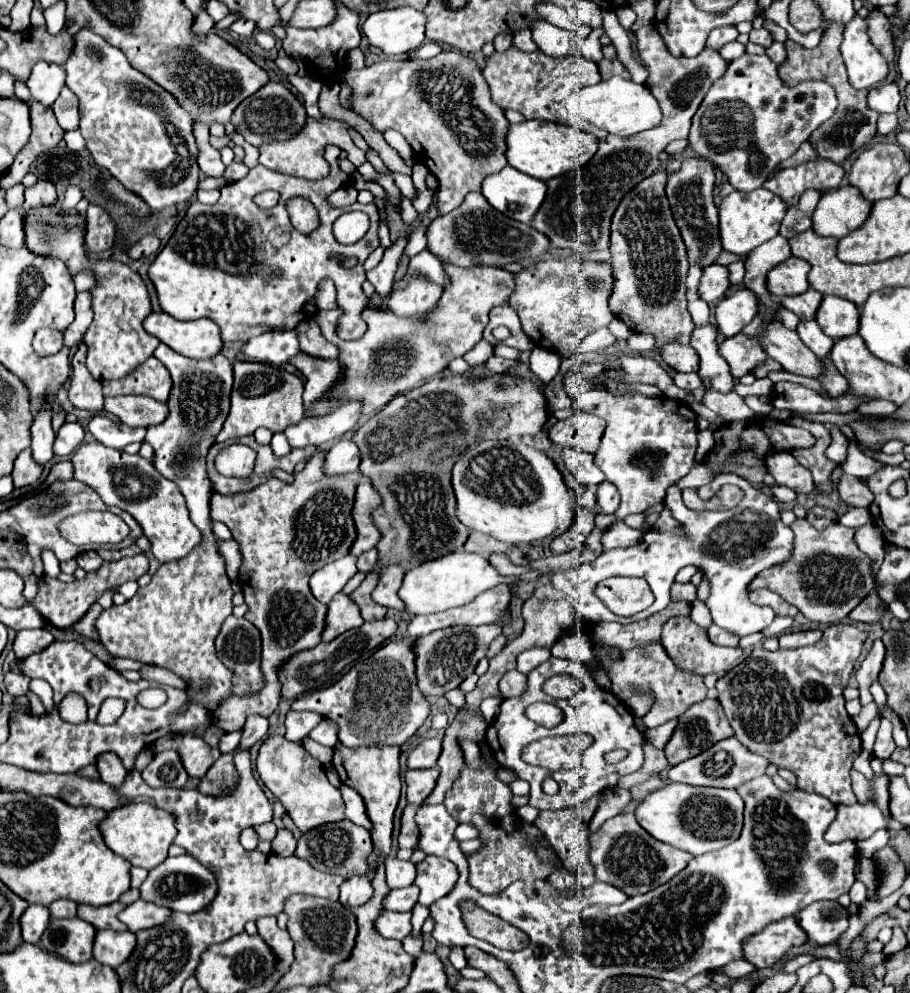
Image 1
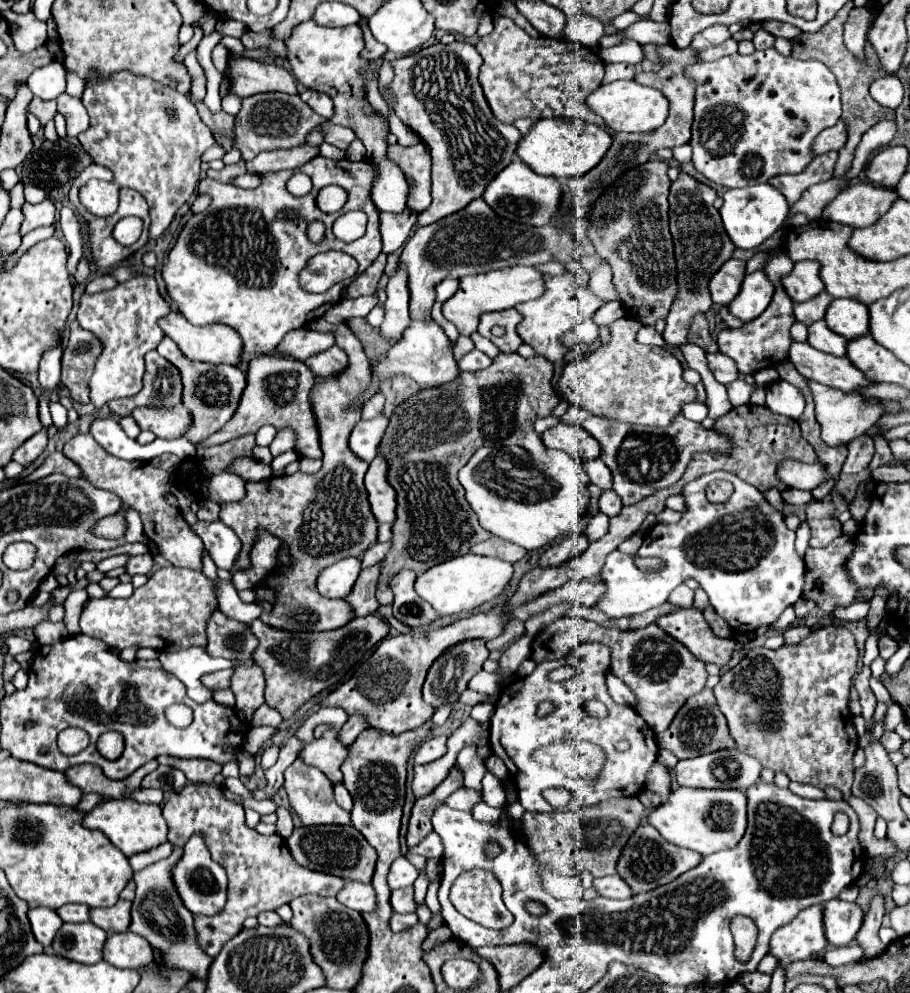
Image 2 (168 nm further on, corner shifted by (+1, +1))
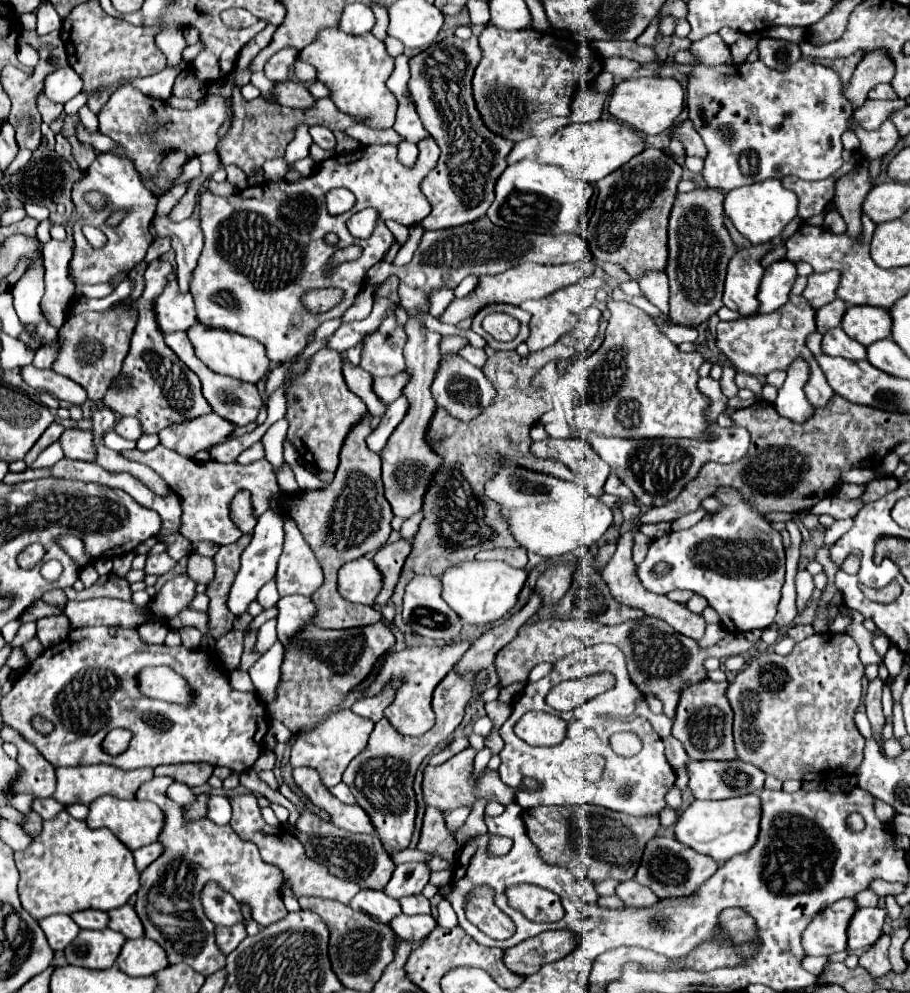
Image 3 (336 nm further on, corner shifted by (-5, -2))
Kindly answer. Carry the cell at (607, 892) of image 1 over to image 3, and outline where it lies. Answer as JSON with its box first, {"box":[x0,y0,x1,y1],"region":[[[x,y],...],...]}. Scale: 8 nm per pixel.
{"box":[616,881,658,907],"region":[[[624,881],[616,887],[616,895],[624,901],[624,905],[628,907],[646,907],[646,905],[654,905],[654,901],[658,897],[654,897],[654,893],[650,889],[646,889],[644,885],[638,885],[636,881]]]}

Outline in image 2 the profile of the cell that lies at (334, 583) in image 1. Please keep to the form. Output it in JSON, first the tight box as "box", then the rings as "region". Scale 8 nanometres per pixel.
{"box":[318,558,360,598],"region":[[[344,558],[328,566],[318,578],[318,592],[326,598],[346,598],[360,574],[360,558]]]}

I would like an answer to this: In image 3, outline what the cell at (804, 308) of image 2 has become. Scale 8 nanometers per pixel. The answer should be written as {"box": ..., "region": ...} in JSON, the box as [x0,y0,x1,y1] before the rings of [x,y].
{"box":[816,299,846,333],"region":[[[834,299],[832,303],[820,307],[816,311],[816,331],[826,333],[826,329],[838,327],[842,321],[842,315],[846,311],[846,303],[842,299]]]}

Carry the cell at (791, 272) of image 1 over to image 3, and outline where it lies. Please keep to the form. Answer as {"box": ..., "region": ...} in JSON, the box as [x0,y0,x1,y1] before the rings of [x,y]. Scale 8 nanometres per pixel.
{"box":[804,271,840,309],"region":[[[826,271],[826,273],[812,273],[808,277],[808,285],[804,289],[804,297],[810,303],[812,309],[820,309],[822,305],[836,299],[836,289],[840,283],[838,271]]]}

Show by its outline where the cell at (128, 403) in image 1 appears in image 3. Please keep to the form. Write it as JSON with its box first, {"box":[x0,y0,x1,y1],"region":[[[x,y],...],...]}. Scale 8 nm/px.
{"box":[160,413,234,457],"region":[[[208,413],[204,417],[174,423],[172,427],[162,429],[160,443],[180,455],[192,457],[202,449],[222,443],[232,433],[232,429],[234,427],[228,425],[228,421],[222,421],[222,417],[216,413]]]}

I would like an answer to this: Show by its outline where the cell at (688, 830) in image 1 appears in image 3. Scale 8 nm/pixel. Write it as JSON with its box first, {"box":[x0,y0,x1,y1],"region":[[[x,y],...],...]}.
{"box":[674,795,760,863],"region":[[[742,795],[734,799],[722,801],[692,801],[674,823],[674,837],[692,847],[694,851],[712,857],[716,863],[724,863],[730,857],[748,851],[756,837],[760,825],[760,797],[758,795]]]}

